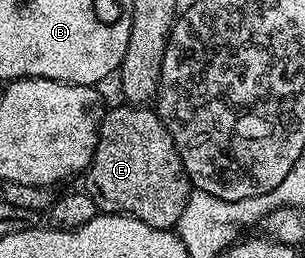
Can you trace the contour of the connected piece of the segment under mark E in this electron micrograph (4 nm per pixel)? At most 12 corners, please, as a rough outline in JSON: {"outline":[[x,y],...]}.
{"outline":[[145,105],[101,116],[98,212],[176,228],[191,184]]}

